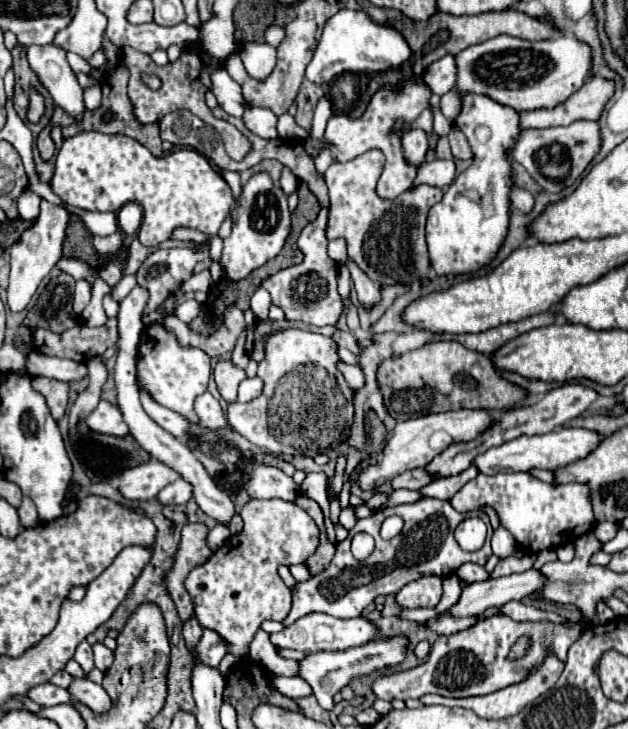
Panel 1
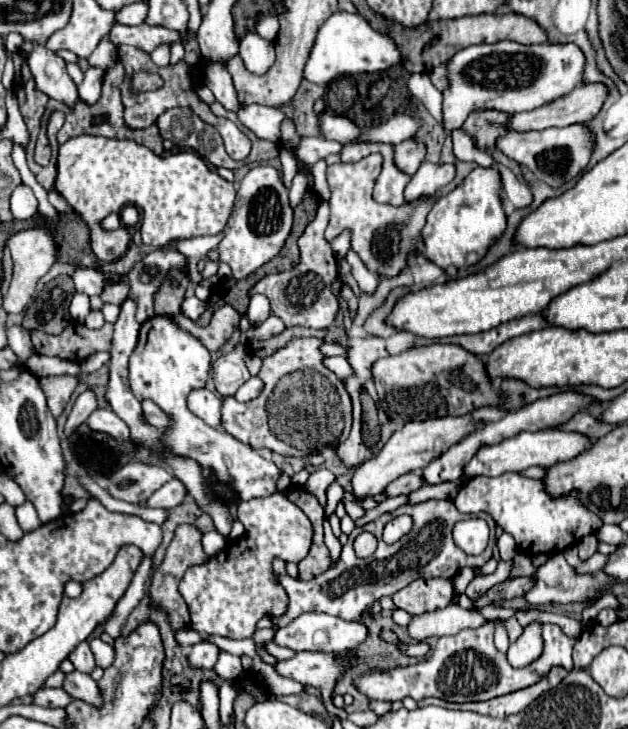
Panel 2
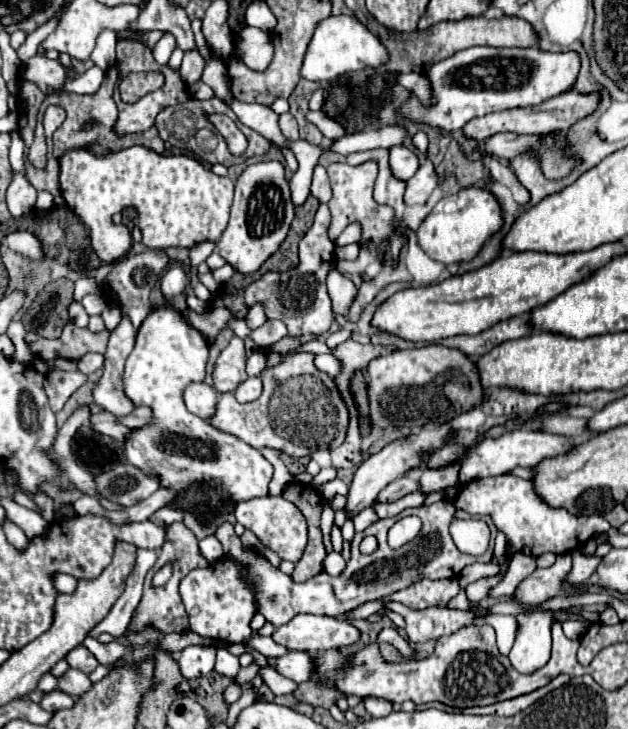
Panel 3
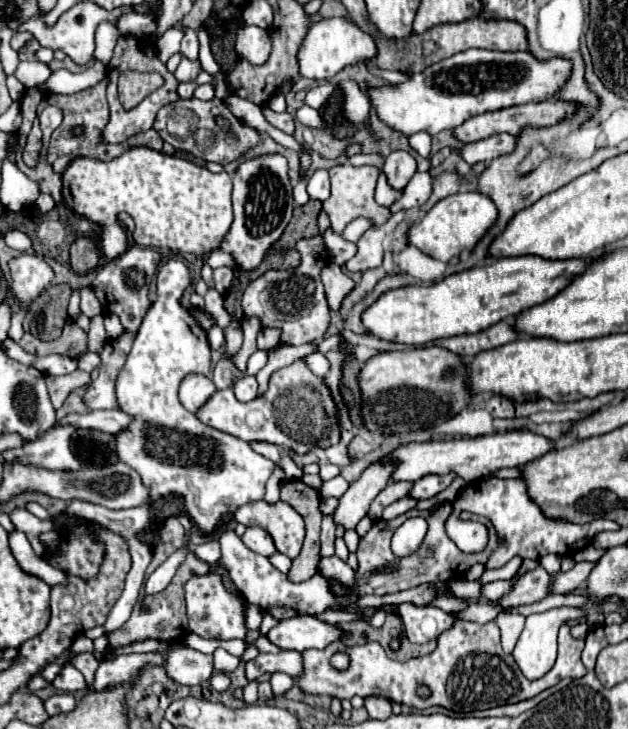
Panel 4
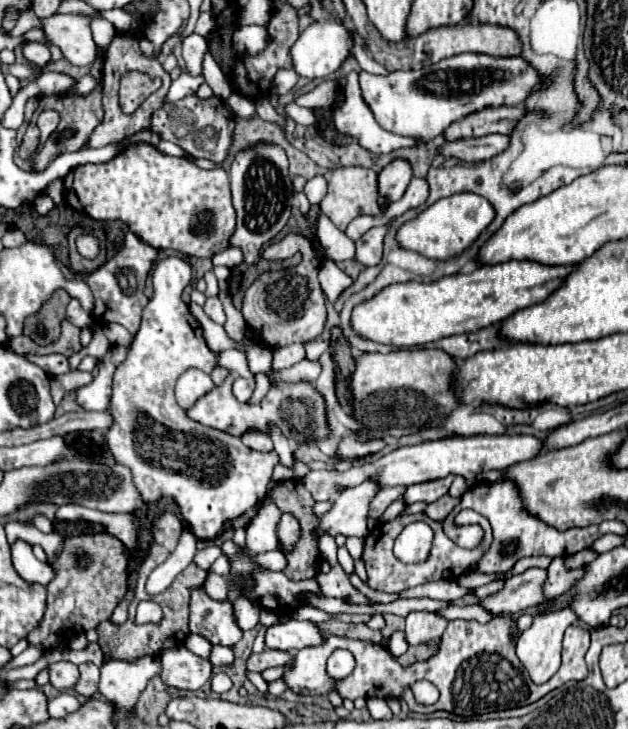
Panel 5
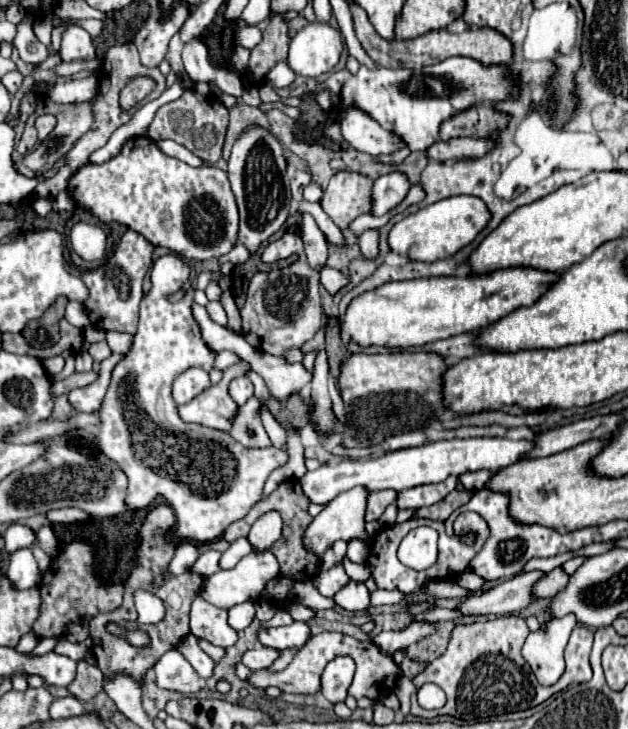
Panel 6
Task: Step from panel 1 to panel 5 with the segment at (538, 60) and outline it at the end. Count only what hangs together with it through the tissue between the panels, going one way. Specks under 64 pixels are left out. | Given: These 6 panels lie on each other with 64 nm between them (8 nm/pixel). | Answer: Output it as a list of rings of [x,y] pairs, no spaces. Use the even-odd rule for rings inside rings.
[[[458,54],[422,70],[398,70],[388,76],[372,76],[360,72],[360,88],[378,124],[398,136],[412,136],[424,142],[442,134],[450,124],[460,122],[472,112],[488,106],[518,106],[546,84],[542,74],[522,56],[490,56],[490,54]]]

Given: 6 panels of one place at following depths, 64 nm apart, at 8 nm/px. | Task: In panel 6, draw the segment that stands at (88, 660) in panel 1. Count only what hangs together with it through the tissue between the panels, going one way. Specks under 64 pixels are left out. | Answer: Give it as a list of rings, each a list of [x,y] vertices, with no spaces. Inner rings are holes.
[[[78,662],[78,676],[68,686],[68,692],[78,700],[90,700],[102,692],[102,670],[98,666]]]

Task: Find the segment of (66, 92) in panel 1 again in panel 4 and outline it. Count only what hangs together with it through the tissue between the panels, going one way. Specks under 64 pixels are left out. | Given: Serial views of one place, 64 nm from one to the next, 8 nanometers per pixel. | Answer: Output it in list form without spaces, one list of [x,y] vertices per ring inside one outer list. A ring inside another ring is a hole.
[[[32,60],[32,62],[20,62],[16,74],[14,74],[24,86],[32,88],[32,86],[44,86],[46,80],[52,76],[52,68],[40,60]]]

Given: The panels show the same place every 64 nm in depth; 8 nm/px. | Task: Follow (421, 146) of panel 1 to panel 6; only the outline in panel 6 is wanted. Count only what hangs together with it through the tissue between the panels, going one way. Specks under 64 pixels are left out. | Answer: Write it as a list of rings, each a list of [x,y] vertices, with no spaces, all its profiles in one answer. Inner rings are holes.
[[[400,170],[380,176],[374,182],[374,188],[372,188],[372,202],[374,202],[372,204],[372,214],[382,216],[390,208],[398,206],[404,200],[404,196],[408,194],[408,188],[410,188],[408,176]]]

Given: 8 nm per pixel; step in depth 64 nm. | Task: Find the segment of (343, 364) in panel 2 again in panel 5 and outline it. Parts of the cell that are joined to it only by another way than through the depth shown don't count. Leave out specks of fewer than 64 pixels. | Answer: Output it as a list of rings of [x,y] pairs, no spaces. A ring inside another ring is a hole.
[[[304,358],[304,360],[298,362],[296,366],[284,370],[284,372],[282,372],[282,378],[284,378],[284,380],[312,380],[312,382],[314,382],[314,380],[320,376],[320,372],[322,372],[322,366],[320,366],[318,360],[308,360],[308,358]]]

